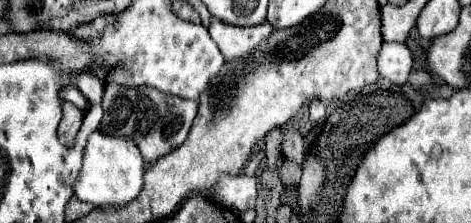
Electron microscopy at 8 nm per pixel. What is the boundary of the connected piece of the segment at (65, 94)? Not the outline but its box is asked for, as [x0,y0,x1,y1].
[61,87,89,111]

